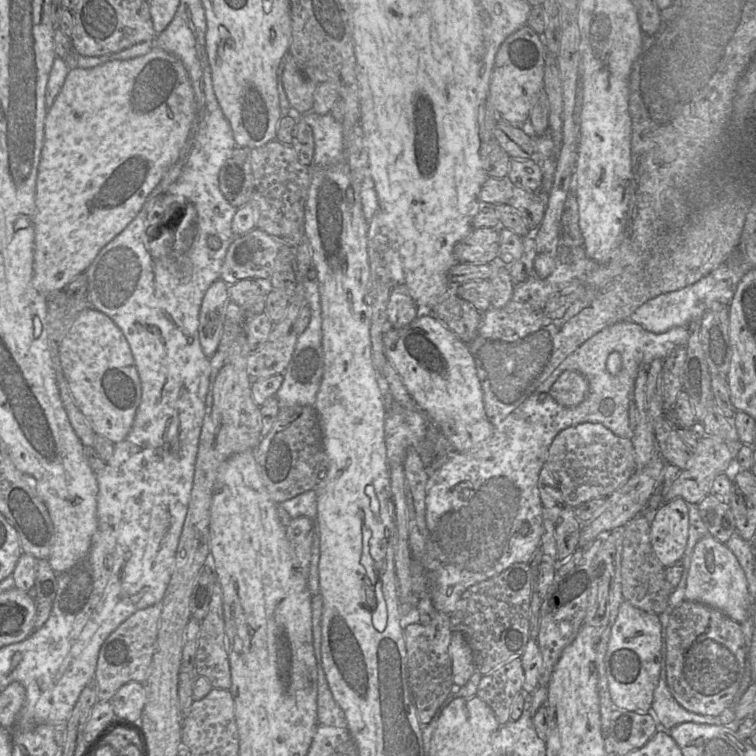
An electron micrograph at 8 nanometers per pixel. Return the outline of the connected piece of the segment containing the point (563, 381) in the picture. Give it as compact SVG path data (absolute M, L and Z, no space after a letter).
M564 371L550 389L550 395L564 407L574 407L582 403L588 396L587 379L576 371Z

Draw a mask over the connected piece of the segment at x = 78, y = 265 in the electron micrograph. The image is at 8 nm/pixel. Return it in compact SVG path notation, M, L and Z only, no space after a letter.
M154 47L145 55L128 60L108 61L93 68L69 69L59 94L47 111L44 142L36 178L37 215L33 242L33 284L41 295L46 297L52 292L65 290L76 276L86 271L100 250L135 219L149 194L180 159L189 144L195 118L196 101L188 71L176 55L163 48Z

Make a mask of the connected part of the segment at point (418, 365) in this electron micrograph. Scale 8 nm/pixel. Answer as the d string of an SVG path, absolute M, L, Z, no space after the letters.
M429 312L408 326L385 333L385 354L402 378L416 407L424 412L456 452L467 452L488 440L494 425L484 407L483 390L469 347Z

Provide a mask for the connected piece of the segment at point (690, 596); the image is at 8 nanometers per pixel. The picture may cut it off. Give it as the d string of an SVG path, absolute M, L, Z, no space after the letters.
M705 535L694 547L685 588L685 600L720 610L742 623L749 613L749 589L743 569L735 555L711 535Z

